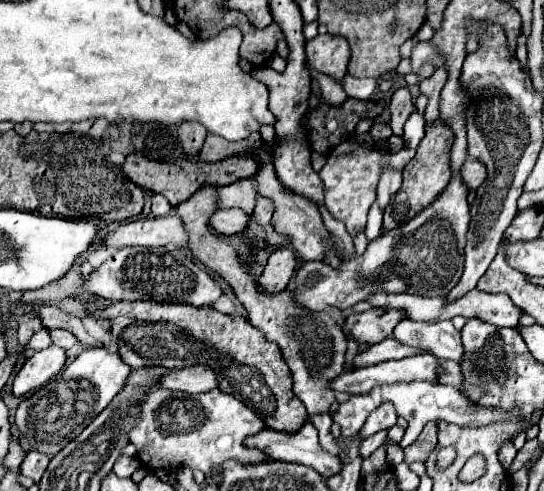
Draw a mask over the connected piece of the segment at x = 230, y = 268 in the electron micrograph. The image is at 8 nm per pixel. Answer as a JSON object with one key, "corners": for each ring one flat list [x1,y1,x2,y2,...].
{"corners":[[200,186,186,202,180,202,176,208,190,234,192,254,210,270,218,272,234,288,238,300,248,310,248,322,258,328,266,340,278,344,294,378,294,394,304,402,308,416,328,414,330,406,336,402,332,380,344,372,346,336,342,328,326,312,312,312,300,306,294,298,294,292,288,288,276,294,260,290,258,280,240,262,238,250,222,238,214,236,208,228,212,212,218,210,218,186]]}

